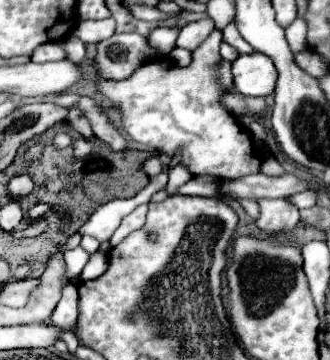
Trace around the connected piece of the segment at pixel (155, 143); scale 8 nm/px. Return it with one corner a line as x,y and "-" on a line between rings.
214,29
210,37
192,53
192,63
188,67
174,65
168,57
156,57
156,61
144,63
136,73
122,81
100,81
94,79
96,91
102,95
104,101
108,101
118,113
122,115
122,129
124,133
146,147
152,147
154,151
166,153
168,157
174,157
180,153
180,163
192,173
192,175
214,175
218,179
236,179
242,175
258,173
260,169
260,155
254,149
254,139
250,133
244,131
244,127
232,117
222,105
220,97
224,91
214,83
214,69
220,61
220,43
222,43
222,31

